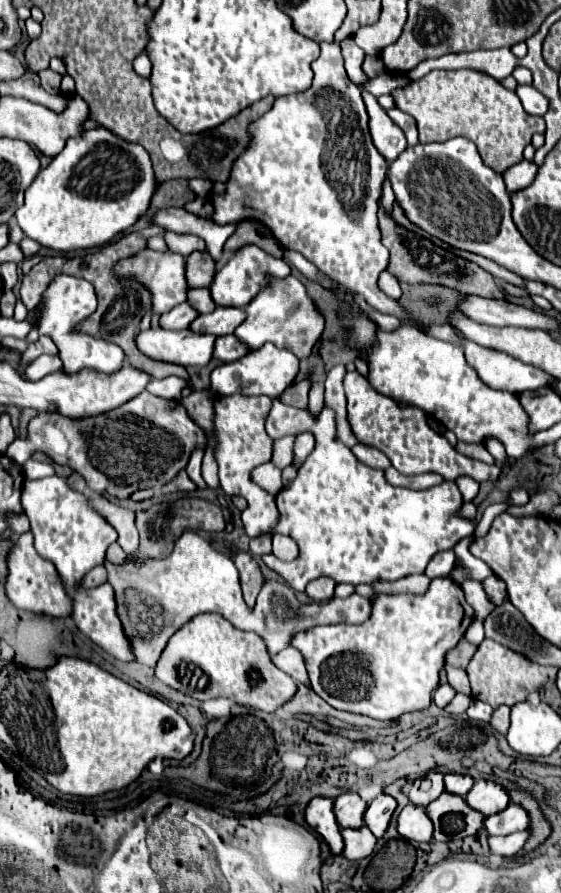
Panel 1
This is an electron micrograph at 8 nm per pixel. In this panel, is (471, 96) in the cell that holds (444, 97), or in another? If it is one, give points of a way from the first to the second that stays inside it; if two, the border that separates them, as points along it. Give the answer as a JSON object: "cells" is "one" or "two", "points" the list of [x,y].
{"cells":"one","points":[[456,92]]}

